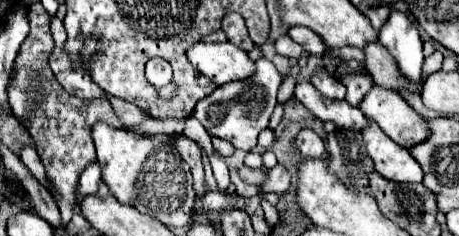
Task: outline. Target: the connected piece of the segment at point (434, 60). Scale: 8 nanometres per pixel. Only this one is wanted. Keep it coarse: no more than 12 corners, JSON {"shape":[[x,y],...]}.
{"shape":[[439,51],[425,57],[423,79],[441,69],[443,55]]}

